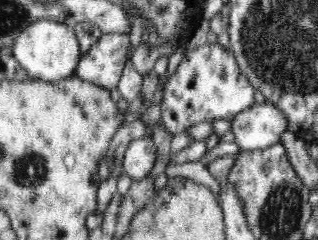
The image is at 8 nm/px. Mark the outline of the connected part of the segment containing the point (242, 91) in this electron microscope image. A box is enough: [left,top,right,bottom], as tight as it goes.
[161,42,255,134]

